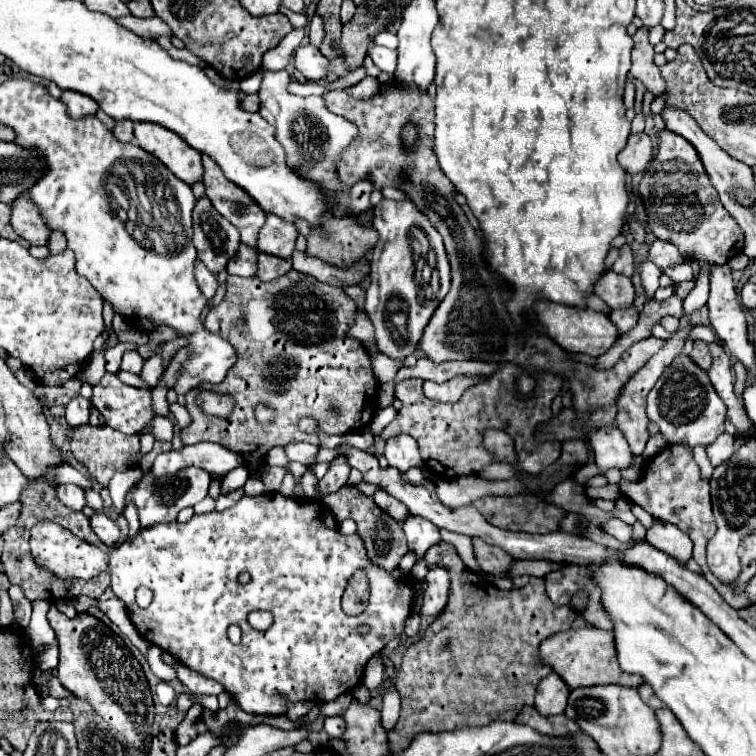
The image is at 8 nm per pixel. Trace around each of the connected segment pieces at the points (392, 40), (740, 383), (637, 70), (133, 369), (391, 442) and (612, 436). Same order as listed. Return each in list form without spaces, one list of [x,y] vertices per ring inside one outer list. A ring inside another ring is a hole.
[[[380,31],[376,37],[374,37],[374,43],[376,45],[384,45],[388,49],[396,50],[398,47],[398,37],[390,31]]]
[[[737,361],[734,364],[733,369],[737,373],[736,382],[734,384],[734,392],[736,393],[736,395],[738,395],[738,397],[740,397],[740,395],[742,395],[742,391],[744,391],[744,389],[746,389],[746,387],[744,387],[744,384],[746,381],[746,371],[745,371],[742,363],[740,363],[740,361]]]
[[[640,27],[632,39],[634,39],[634,51],[632,51],[630,75],[640,79],[656,99],[666,91],[666,85],[664,85],[664,79],[662,79],[658,67],[652,61],[654,59],[654,49],[648,43],[648,29]]]
[[[126,351],[124,357],[122,357],[122,369],[124,371],[130,371],[134,375],[140,375],[142,363],[144,363],[144,359],[136,351]]]
[[[396,435],[388,439],[384,447],[384,457],[390,463],[390,467],[396,467],[402,473],[424,463],[418,453],[418,443],[410,435]]]
[[[602,427],[590,433],[590,445],[594,451],[596,465],[602,471],[626,469],[632,465],[632,451],[626,437],[616,427]]]

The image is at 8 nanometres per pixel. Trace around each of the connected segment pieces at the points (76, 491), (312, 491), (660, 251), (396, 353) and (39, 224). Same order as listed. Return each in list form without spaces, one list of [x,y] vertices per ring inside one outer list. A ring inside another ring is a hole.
[[[58,485],[56,495],[70,511],[84,511],[84,507],[86,507],[84,491],[76,485]]]
[[[306,473],[306,475],[302,477],[300,485],[302,485],[302,489],[304,489],[306,497],[316,497],[316,495],[318,495],[318,489],[316,489],[316,483],[318,483],[318,479],[314,477],[314,473]]]
[[[656,239],[652,245],[650,245],[650,261],[654,261],[656,265],[660,267],[670,267],[670,265],[676,265],[680,261],[690,261],[686,257],[680,255],[678,249],[674,249],[672,243],[668,241],[662,241],[662,239]]]
[[[382,199],[382,201],[380,201],[380,203],[376,205],[376,209],[374,209],[374,221],[372,221],[372,223],[374,223],[374,229],[376,229],[378,233],[380,233],[380,241],[378,241],[378,245],[376,245],[376,249],[372,251],[372,261],[370,261],[370,287],[366,289],[366,301],[364,301],[364,311],[366,311],[366,315],[370,317],[370,321],[372,321],[372,325],[374,325],[374,331],[376,331],[376,349],[378,349],[378,353],[382,353],[382,355],[386,355],[386,357],[390,357],[390,359],[396,359],[396,361],[400,361],[400,363],[402,363],[402,361],[404,361],[406,357],[410,357],[410,355],[414,355],[414,351],[416,351],[416,347],[420,345],[420,339],[422,339],[422,333],[424,333],[424,327],[428,325],[428,321],[430,321],[430,317],[432,317],[432,313],[436,311],[436,307],[440,305],[440,301],[442,301],[442,299],[444,299],[444,297],[448,295],[448,291],[450,291],[450,265],[448,265],[448,257],[446,257],[446,251],[444,251],[444,243],[442,243],[442,237],[440,237],[440,233],[438,233],[438,231],[436,231],[436,229],[432,227],[432,223],[428,221],[428,217],[426,217],[424,213],[420,213],[420,211],[418,211],[418,209],[416,209],[416,207],[412,205],[412,201],[408,201],[408,199],[406,199],[406,201],[390,201],[390,199]],[[422,235],[424,235],[424,237],[428,239],[428,245],[426,245],[424,241],[420,243],[420,239],[422,239]],[[416,243],[420,243],[420,251],[418,251],[418,249],[414,249],[414,245],[416,245]],[[430,245],[432,245],[432,265],[430,265],[430,273],[424,273],[424,279],[414,279],[414,273],[416,273],[416,259],[422,259],[422,257],[424,257],[424,255],[428,253],[428,249],[426,249],[426,247],[430,247]]]
[[[18,197],[12,203],[12,227],[30,245],[46,245],[52,233],[46,221],[42,221],[38,205],[34,205],[30,197]]]

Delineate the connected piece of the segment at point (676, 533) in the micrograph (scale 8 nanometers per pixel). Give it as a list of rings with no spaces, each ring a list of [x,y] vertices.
[[[658,521],[654,523],[652,529],[648,529],[646,533],[646,541],[652,547],[658,547],[660,551],[666,551],[666,555],[674,557],[678,563],[686,565],[688,559],[692,557],[692,541],[686,533],[682,533],[678,527]]]

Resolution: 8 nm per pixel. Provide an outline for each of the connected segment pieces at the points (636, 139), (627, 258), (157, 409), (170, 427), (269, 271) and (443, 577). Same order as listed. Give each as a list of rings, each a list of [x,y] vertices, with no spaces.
[[[644,131],[632,133],[628,137],[624,151],[618,155],[618,161],[628,171],[628,175],[642,173],[650,163],[650,159],[652,159],[652,141]]]
[[[624,245],[622,247],[622,253],[620,257],[616,259],[614,263],[614,273],[622,273],[626,277],[632,277],[636,273],[636,265],[634,265],[634,255],[632,255],[632,247],[630,245]]]
[[[158,385],[152,391],[152,405],[154,405],[154,415],[168,415],[168,401],[166,401],[166,387]]]
[[[154,417],[150,421],[152,427],[152,435],[160,441],[172,441],[172,433],[174,433],[174,423],[168,417]]]
[[[258,253],[258,279],[260,281],[274,281],[282,275],[286,275],[292,269],[292,261],[290,259],[280,259],[274,255],[266,255],[266,253]]]
[[[434,567],[426,575],[426,591],[424,591],[424,605],[422,605],[422,615],[440,615],[442,609],[446,607],[450,591],[450,575],[444,567]]]

